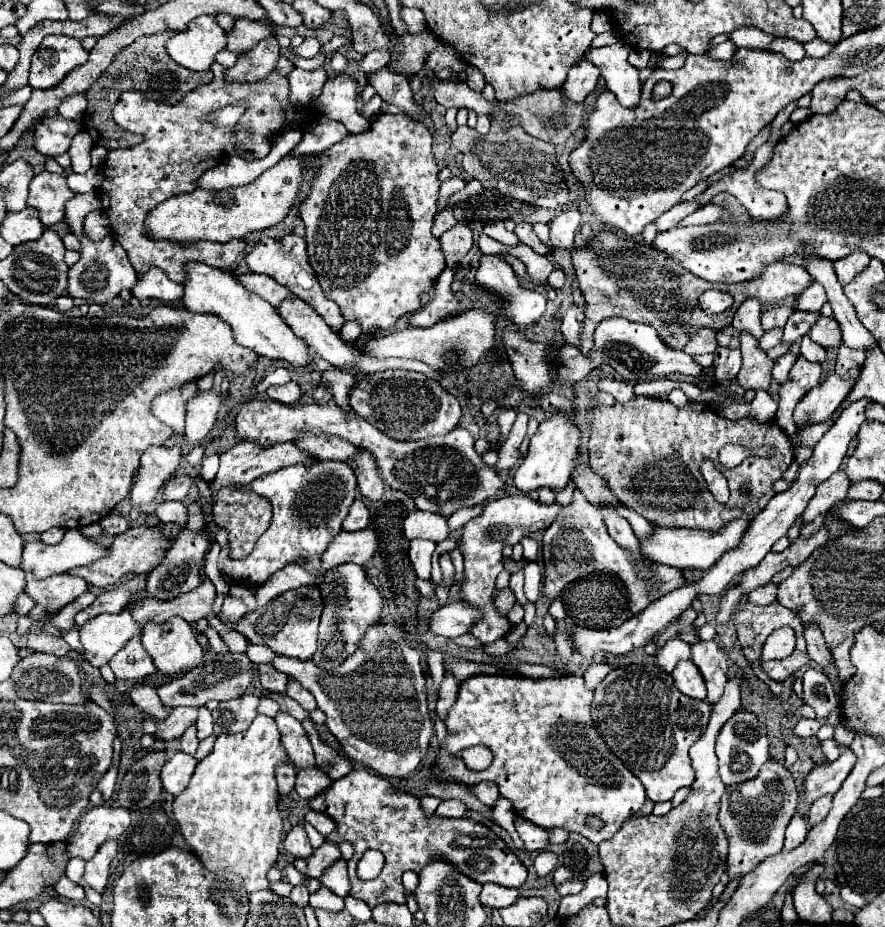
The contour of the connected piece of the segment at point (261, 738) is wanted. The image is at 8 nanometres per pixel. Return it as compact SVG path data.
M256 715L246 731L218 735L212 753L196 765L190 785L172 805L184 839L206 869L238 873L248 893L268 889L266 873L280 853L284 823L276 805L274 769L282 763L290 765L274 719Z

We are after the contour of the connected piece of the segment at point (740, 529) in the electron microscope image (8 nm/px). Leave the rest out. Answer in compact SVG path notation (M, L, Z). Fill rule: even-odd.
M746 517L730 521L730 525L726 525L718 533L652 525L650 537L638 539L638 543L640 543L640 551L656 563L666 563L666 565L672 565L672 567L678 567L678 569L710 569L722 557L722 553L726 553L728 549L738 545L738 541L744 535L744 531L748 529L750 521L752 519L746 519Z

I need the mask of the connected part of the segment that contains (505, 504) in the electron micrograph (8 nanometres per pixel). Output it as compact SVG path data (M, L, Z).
M520 493L520 495L508 495L508 497L496 499L492 503L486 503L484 505L484 513L480 517L468 521L468 525L462 527L460 539L464 543L462 543L460 551L464 555L464 569L466 569L464 581L460 583L462 599L466 603L478 605L482 609L482 613L484 613L480 625L470 629L470 635L480 639L482 645L494 643L494 641L502 639L510 631L508 619L500 617L500 613L496 611L496 607L492 603L494 581L496 581L496 575L502 571L502 547L504 545L516 545L522 537L528 537L534 531L546 529L560 515L562 515L562 505L558 505L558 503L544 505L544 503L536 501L532 495Z

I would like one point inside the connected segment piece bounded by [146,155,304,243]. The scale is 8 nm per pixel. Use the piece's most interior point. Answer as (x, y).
(266, 201)

